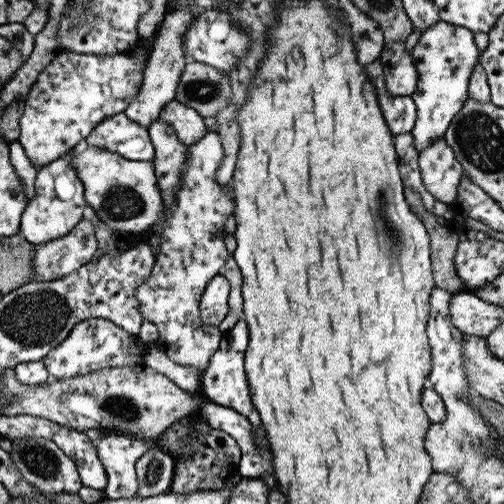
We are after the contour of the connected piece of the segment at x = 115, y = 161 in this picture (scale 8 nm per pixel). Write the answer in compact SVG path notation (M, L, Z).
M91 144L82 152L77 152L74 146L66 156L70 153L70 164L83 184L87 208L91 208L106 226L143 237L151 224L166 216L152 160L128 160Z

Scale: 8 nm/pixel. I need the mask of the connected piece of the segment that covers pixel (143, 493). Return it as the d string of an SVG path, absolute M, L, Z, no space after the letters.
M161 448L142 453L135 462L135 473L139 482L136 497L146 498L170 492L175 463L175 458Z

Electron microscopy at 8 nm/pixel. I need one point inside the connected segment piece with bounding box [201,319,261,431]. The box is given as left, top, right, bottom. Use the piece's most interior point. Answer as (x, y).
(224, 382)

